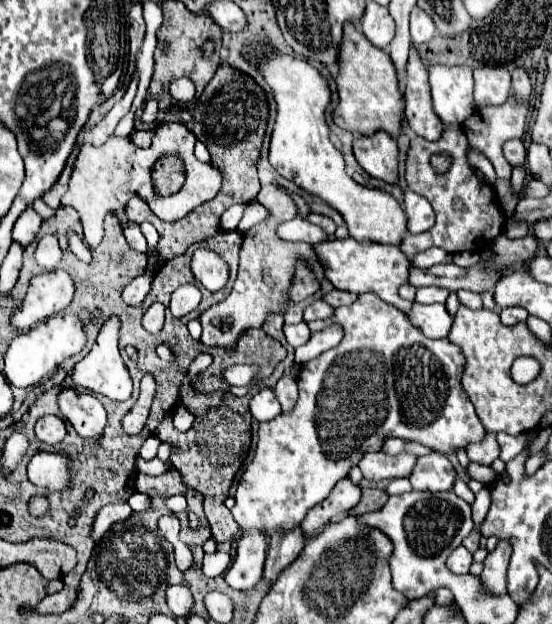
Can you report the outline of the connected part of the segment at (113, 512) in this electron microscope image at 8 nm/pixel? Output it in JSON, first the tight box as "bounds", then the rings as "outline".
{"bounds":[91,503,131,543],"outline":[[[111,503],[103,509],[99,509],[97,517],[93,519],[93,529],[91,529],[91,539],[97,543],[113,523],[121,521],[121,519],[127,519],[131,515],[131,507],[127,503]]]}

